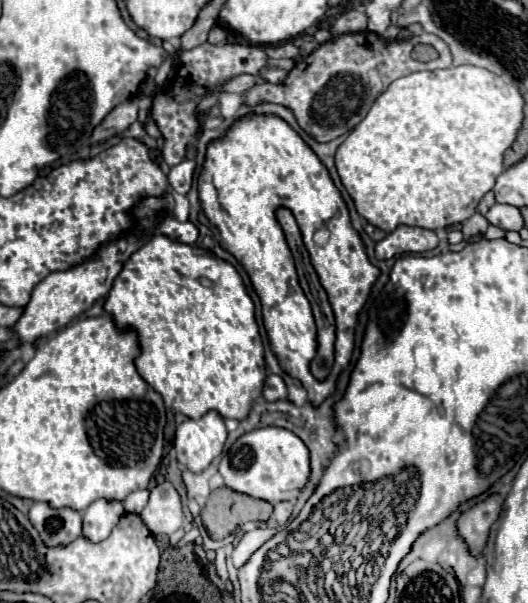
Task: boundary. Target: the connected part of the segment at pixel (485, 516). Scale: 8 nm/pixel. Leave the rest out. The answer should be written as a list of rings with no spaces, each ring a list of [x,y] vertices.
[[[490,494],[486,500],[474,504],[466,512],[462,512],[460,520],[456,522],[458,534],[464,538],[472,556],[482,554],[486,540],[488,540],[488,530],[496,522],[502,502],[504,502],[504,498],[500,494]]]

